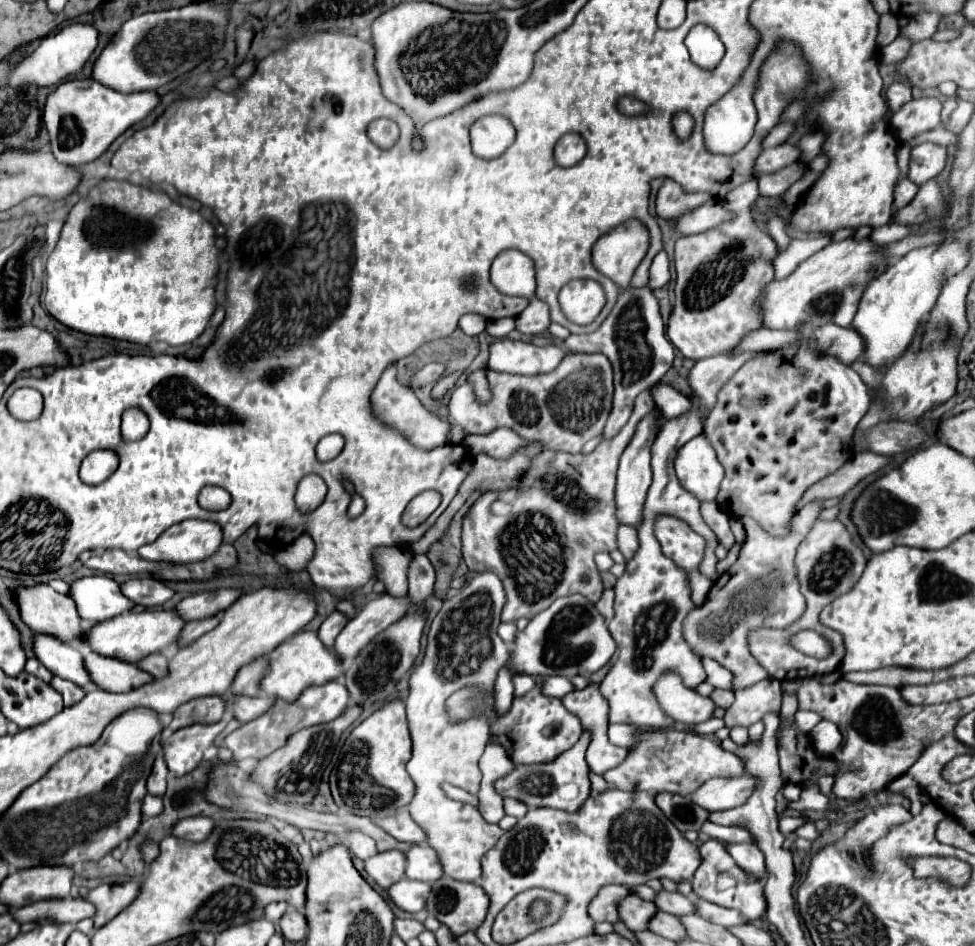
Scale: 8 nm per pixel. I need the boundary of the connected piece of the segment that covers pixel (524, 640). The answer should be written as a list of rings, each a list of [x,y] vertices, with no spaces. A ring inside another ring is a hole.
[[[580,594],[558,598],[550,608],[534,616],[526,630],[516,636],[516,650],[508,668],[512,672],[524,672],[530,676],[566,676],[574,678],[578,674],[598,672],[616,650],[616,642],[610,636],[606,620],[598,614],[596,606]],[[576,628],[576,630],[568,630]],[[556,660],[556,662],[554,662]]]

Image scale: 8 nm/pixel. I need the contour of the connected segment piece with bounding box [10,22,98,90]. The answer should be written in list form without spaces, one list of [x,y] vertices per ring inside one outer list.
[[[80,22],[64,26],[56,34],[46,36],[42,40],[42,44],[32,54],[22,58],[14,66],[14,70],[10,72],[10,88],[12,90],[26,90],[30,86],[38,86],[38,88],[40,86],[52,86],[52,84],[58,84],[62,80],[66,80],[72,74],[82,72],[86,62],[94,54],[96,44],[98,44],[98,32],[94,30],[94,26],[80,24]]]

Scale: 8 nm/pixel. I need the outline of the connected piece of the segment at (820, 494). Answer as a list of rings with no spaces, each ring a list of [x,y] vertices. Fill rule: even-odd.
[[[872,452],[854,454],[854,458],[850,458],[850,462],[846,462],[842,468],[838,468],[834,474],[822,478],[822,482],[816,482],[816,486],[810,486],[810,490],[806,490],[804,498],[800,498],[800,502],[796,506],[796,512],[802,506],[806,506],[806,504],[810,504],[814,500],[840,498],[852,486],[856,486],[862,478],[866,478],[868,474],[880,470],[888,462],[890,462],[890,458],[878,456],[878,454],[872,454]]]

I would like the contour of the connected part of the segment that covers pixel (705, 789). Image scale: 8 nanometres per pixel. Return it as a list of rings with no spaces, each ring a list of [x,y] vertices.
[[[744,774],[740,778],[712,778],[692,794],[692,802],[706,808],[708,812],[730,810],[742,806],[752,790],[754,778],[750,774]]]

